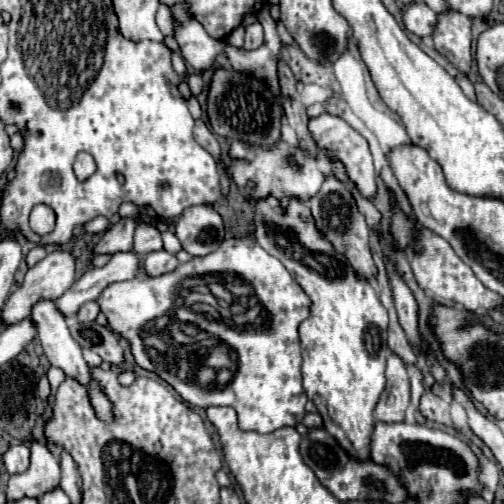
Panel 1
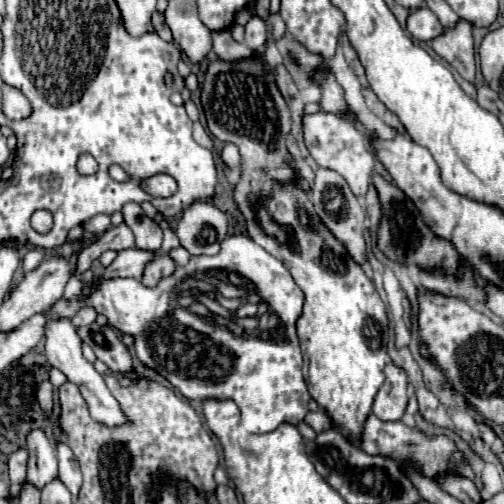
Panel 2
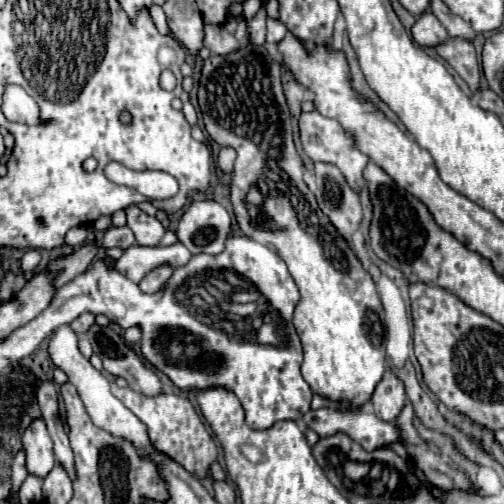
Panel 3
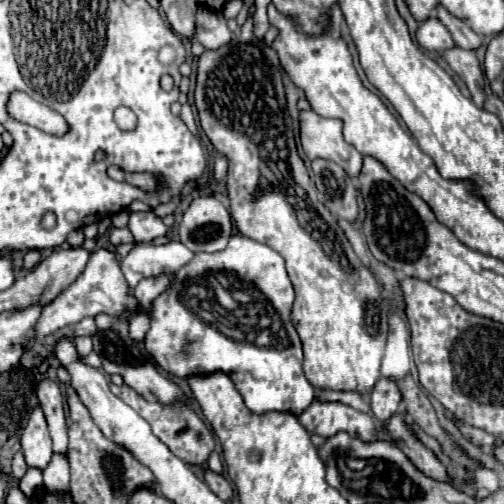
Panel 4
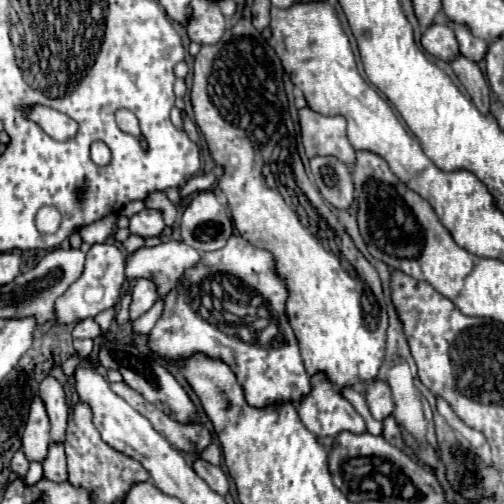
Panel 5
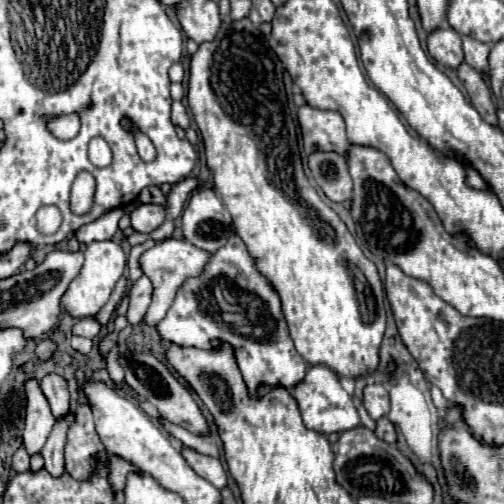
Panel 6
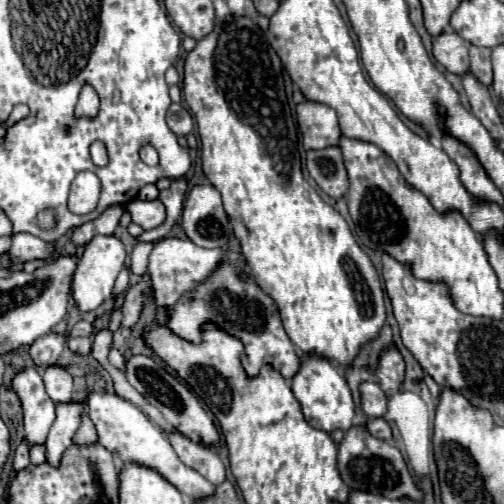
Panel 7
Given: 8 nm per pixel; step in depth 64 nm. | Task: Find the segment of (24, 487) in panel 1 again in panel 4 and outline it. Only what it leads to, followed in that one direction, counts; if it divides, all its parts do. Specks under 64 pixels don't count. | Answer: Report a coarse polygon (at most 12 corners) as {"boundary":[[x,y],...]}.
{"boundary":[[40,406],[22,434],[28,466],[44,470],[52,440]]}

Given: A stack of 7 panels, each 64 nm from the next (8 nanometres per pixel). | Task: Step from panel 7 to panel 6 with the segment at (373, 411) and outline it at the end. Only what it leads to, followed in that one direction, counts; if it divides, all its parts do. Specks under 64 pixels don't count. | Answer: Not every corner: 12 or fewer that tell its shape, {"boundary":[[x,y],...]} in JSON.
{"boundary":[[384,384],[364,388],[364,408],[372,420],[388,414],[388,390]]}

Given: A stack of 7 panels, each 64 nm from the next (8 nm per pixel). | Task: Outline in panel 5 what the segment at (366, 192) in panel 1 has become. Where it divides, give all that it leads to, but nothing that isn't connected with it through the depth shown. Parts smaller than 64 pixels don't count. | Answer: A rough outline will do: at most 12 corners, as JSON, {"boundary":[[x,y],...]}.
{"boundary":[[300,112],[306,156],[336,156],[352,166],[356,150],[342,116]]}

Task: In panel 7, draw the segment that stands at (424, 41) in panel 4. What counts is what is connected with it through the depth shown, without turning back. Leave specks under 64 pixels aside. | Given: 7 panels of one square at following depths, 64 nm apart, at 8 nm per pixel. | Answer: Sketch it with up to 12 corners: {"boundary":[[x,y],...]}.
{"boundary":[[434,38],[432,54],[452,74],[470,72],[468,42]]}

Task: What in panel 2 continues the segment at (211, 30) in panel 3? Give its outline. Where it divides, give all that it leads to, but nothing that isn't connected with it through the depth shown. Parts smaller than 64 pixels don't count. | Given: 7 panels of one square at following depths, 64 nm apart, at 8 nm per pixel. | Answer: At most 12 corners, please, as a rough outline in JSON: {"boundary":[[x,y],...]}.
{"boundary":[[228,30],[212,32],[212,50],[222,60],[240,60],[254,52]]}

